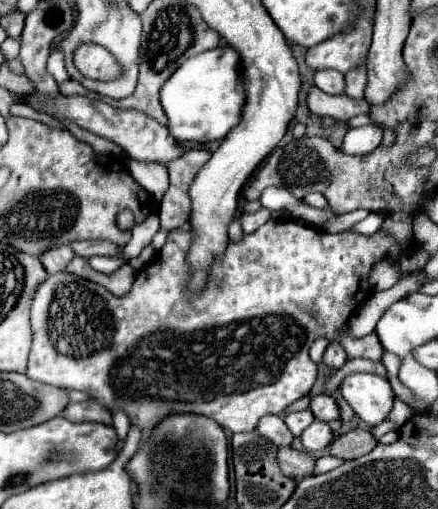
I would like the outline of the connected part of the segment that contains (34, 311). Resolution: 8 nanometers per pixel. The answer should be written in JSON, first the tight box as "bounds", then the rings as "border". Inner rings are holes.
{"bounds":[27,219,403,433],"border":[[[275,219],[275,221],[265,223],[257,231],[253,231],[249,235],[243,235],[243,239],[237,241],[237,243],[229,241],[225,253],[209,267],[209,279],[207,279],[205,287],[199,293],[189,293],[187,291],[187,279],[189,279],[187,253],[189,253],[191,243],[193,243],[193,231],[191,229],[171,231],[169,237],[167,237],[167,243],[163,245],[163,249],[159,253],[159,259],[155,259],[155,263],[149,265],[149,275],[141,271],[135,277],[133,289],[125,297],[115,297],[103,285],[97,285],[93,281],[85,281],[85,279],[81,279],[77,275],[71,275],[71,273],[51,275],[37,289],[37,293],[33,297],[33,303],[31,303],[33,347],[31,347],[31,355],[29,355],[27,377],[33,379],[33,381],[53,385],[53,387],[61,387],[61,389],[85,391],[91,399],[99,401],[105,409],[123,411],[131,419],[131,423],[141,427],[141,429],[155,427],[157,423],[161,423],[171,413],[197,413],[197,415],[205,415],[205,417],[217,421],[221,427],[227,427],[233,433],[255,431],[257,419],[261,419],[263,415],[271,415],[271,413],[281,415],[293,401],[305,397],[311,391],[311,387],[313,387],[313,383],[317,379],[317,365],[309,357],[309,347],[319,337],[325,337],[329,343],[339,339],[339,333],[343,331],[343,327],[345,327],[347,319],[351,317],[351,313],[371,295],[369,273],[371,273],[373,265],[403,247],[395,237],[391,237],[385,231],[377,231],[373,235],[343,231],[343,233],[333,235],[333,233],[323,231],[323,229],[319,229],[319,233],[317,233],[315,229],[299,225],[299,223],[291,221],[291,219]],[[137,345],[139,345],[139,351],[135,351],[135,361],[125,361],[133,353],[131,349],[135,349]]]}

